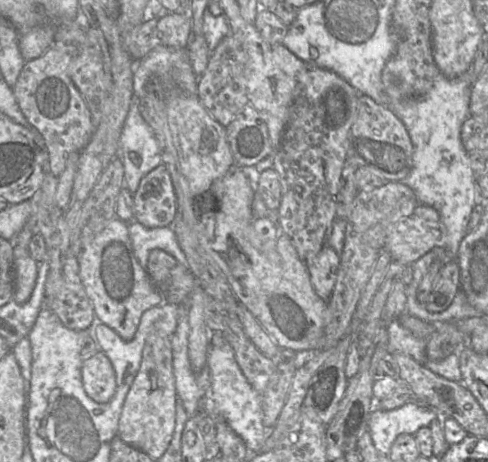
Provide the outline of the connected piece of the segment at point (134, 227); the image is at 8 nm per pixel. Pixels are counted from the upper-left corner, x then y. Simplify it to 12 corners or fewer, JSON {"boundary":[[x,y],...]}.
{"boundary":[[133,220],[128,230],[144,269],[161,249],[180,264],[186,257],[171,226],[148,228]]}

